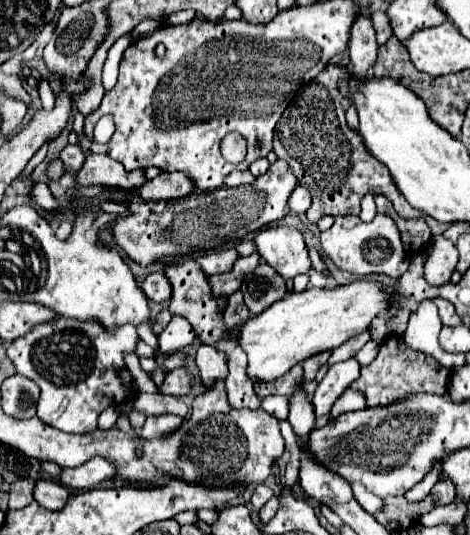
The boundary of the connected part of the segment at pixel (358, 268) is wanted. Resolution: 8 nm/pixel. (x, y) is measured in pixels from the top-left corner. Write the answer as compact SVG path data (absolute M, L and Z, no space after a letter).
M335 215L335 223L321 233L321 247L325 255L343 271L349 271L353 275L369 275L369 273L381 273L389 275L393 279L399 279L407 267L409 257L401 243L401 233L395 225L395 221L387 215L375 215L371 223L359 221L357 215Z

